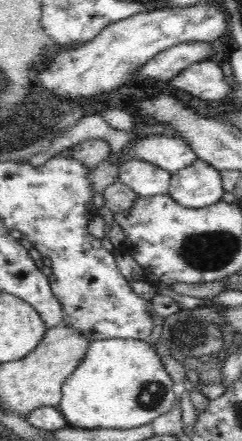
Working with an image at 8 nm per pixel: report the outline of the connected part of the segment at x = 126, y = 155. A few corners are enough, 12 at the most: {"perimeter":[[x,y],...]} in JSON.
{"perimeter":[[151,134],[129,144],[138,159],[173,175],[198,161],[179,136]]}

